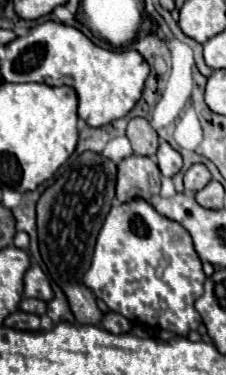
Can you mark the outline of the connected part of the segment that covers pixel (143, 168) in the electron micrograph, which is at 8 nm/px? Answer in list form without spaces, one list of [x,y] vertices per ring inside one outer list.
[[[130,155],[134,159],[122,159],[116,175],[116,199],[128,203],[132,199],[150,201],[160,193],[160,169],[148,157]]]

